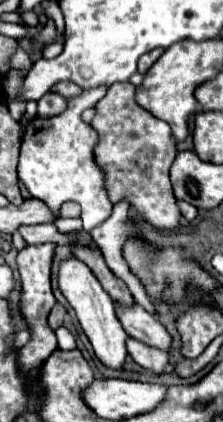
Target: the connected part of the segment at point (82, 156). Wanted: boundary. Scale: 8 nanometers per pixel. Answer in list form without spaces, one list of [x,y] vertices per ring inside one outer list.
[[[105,86],[91,88],[89,92],[71,98],[71,106],[63,114],[57,114],[53,118],[35,116],[33,120],[29,120],[25,136],[21,140],[21,156],[17,168],[19,180],[25,184],[29,194],[47,202],[53,212],[57,212],[59,206],[67,200],[79,202],[83,208],[83,230],[87,232],[105,222],[113,208],[109,196],[105,194],[105,170],[101,170],[101,164],[95,160],[97,132],[91,128],[91,124],[85,124],[81,120],[81,112],[95,106],[103,96]]]

